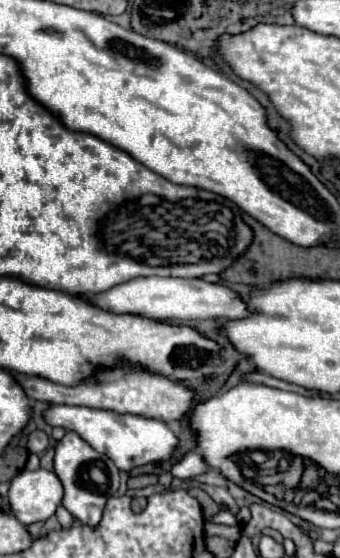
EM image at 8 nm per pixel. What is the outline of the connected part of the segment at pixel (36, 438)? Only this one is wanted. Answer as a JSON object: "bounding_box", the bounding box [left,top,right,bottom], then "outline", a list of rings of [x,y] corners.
{"bounding_box":[28,430,48,454],"outline":[[[34,430],[30,436],[28,436],[28,450],[34,452],[34,454],[40,454],[42,450],[48,448],[48,436],[46,432],[42,430]]]}

